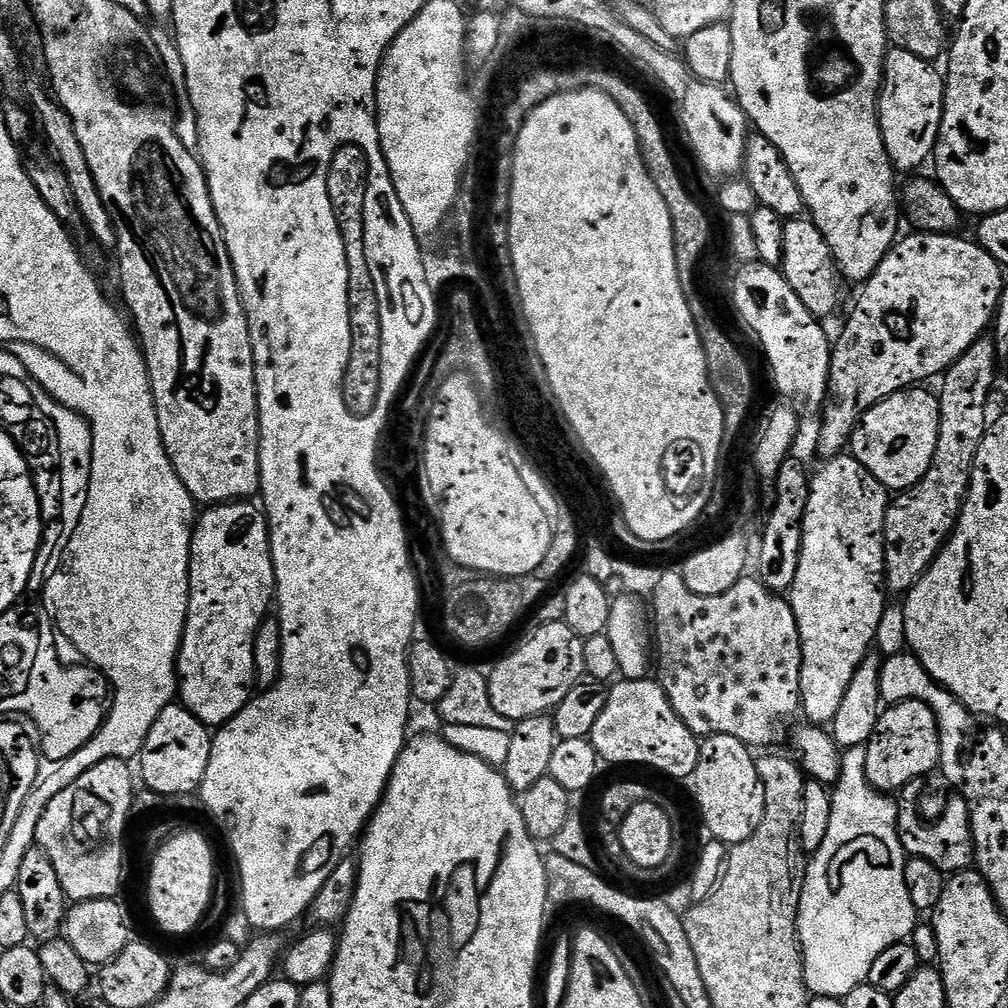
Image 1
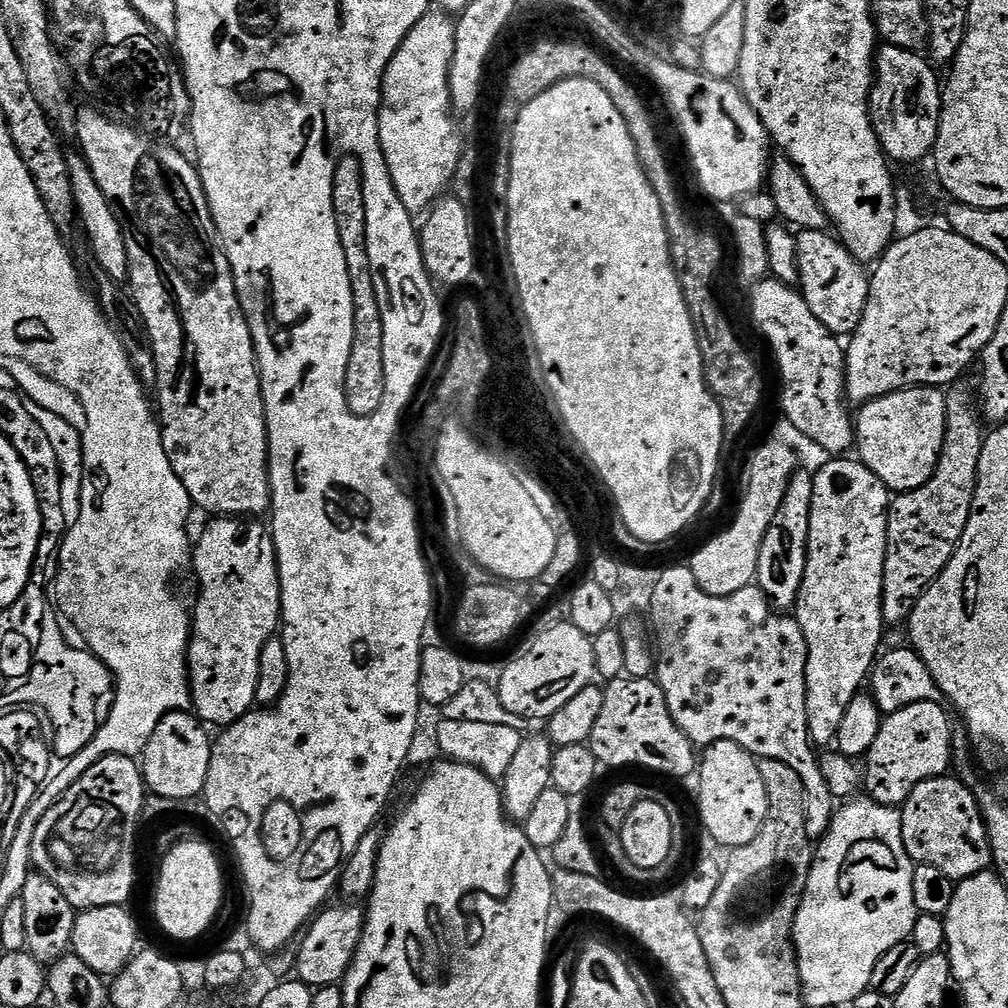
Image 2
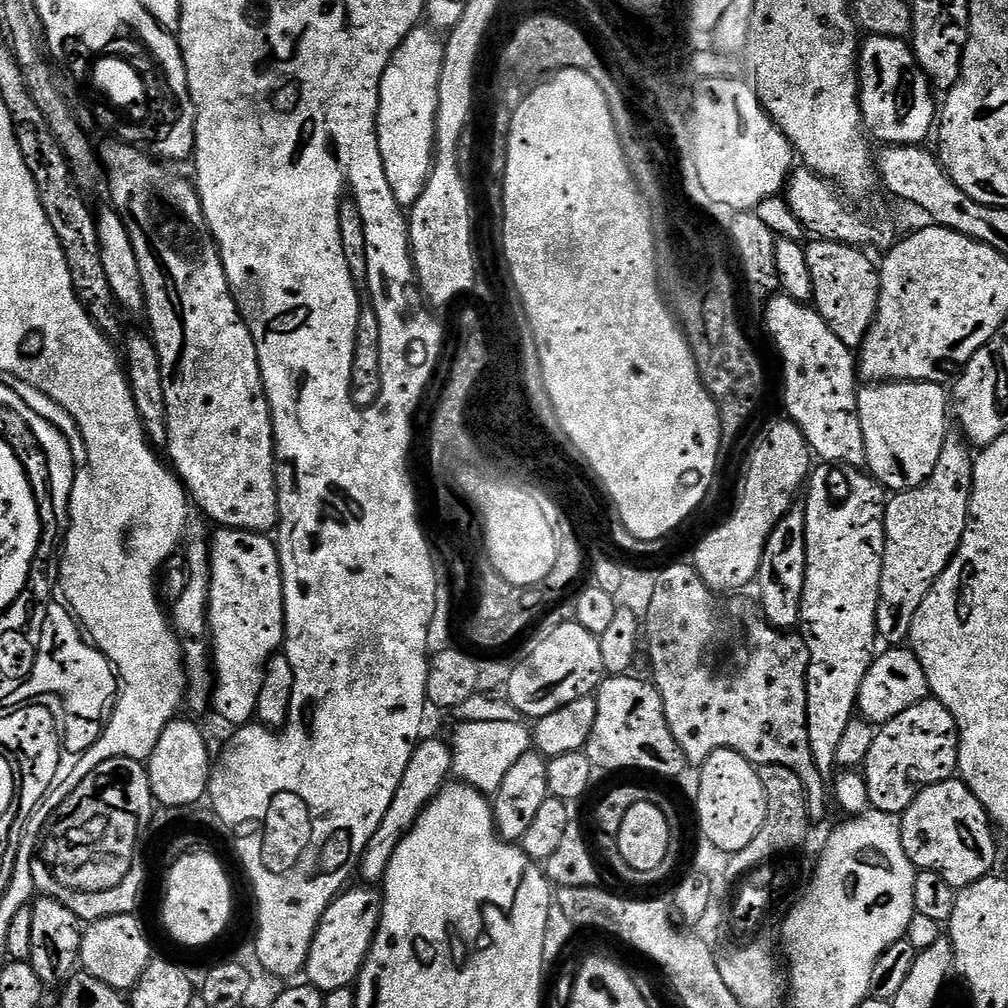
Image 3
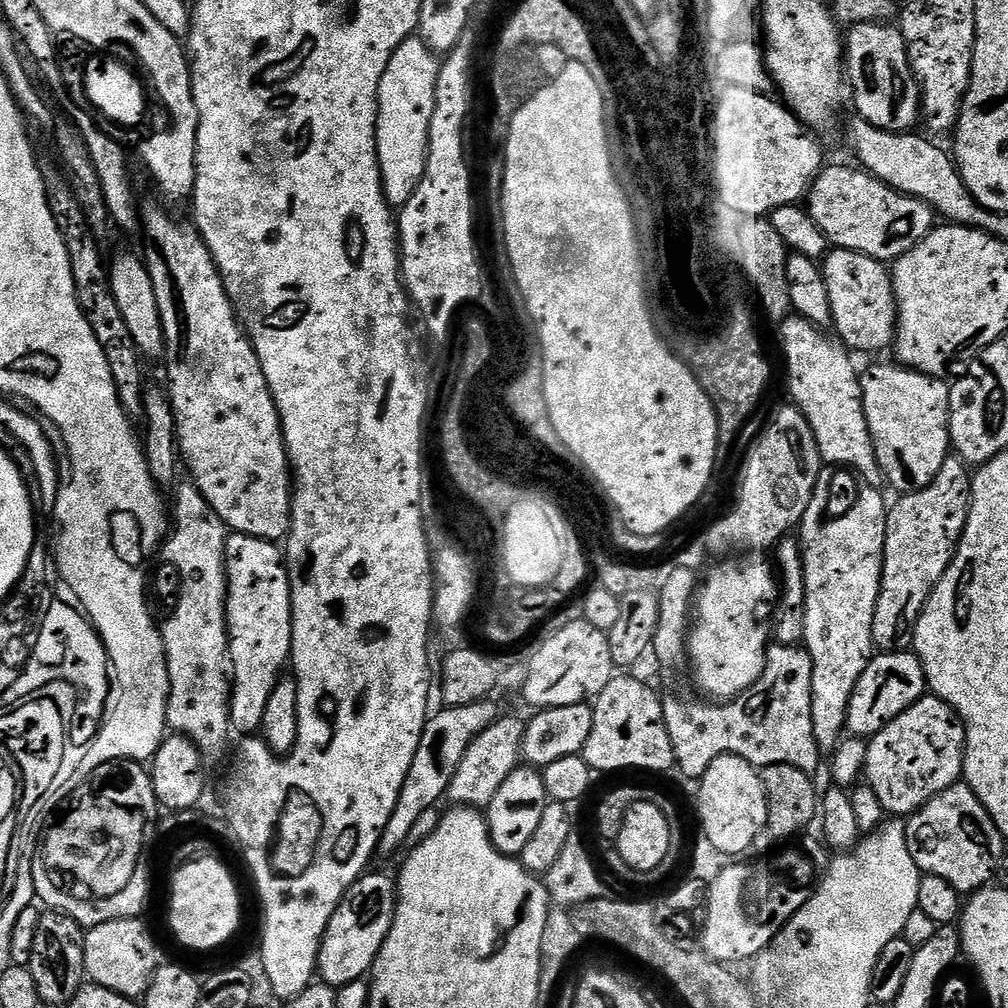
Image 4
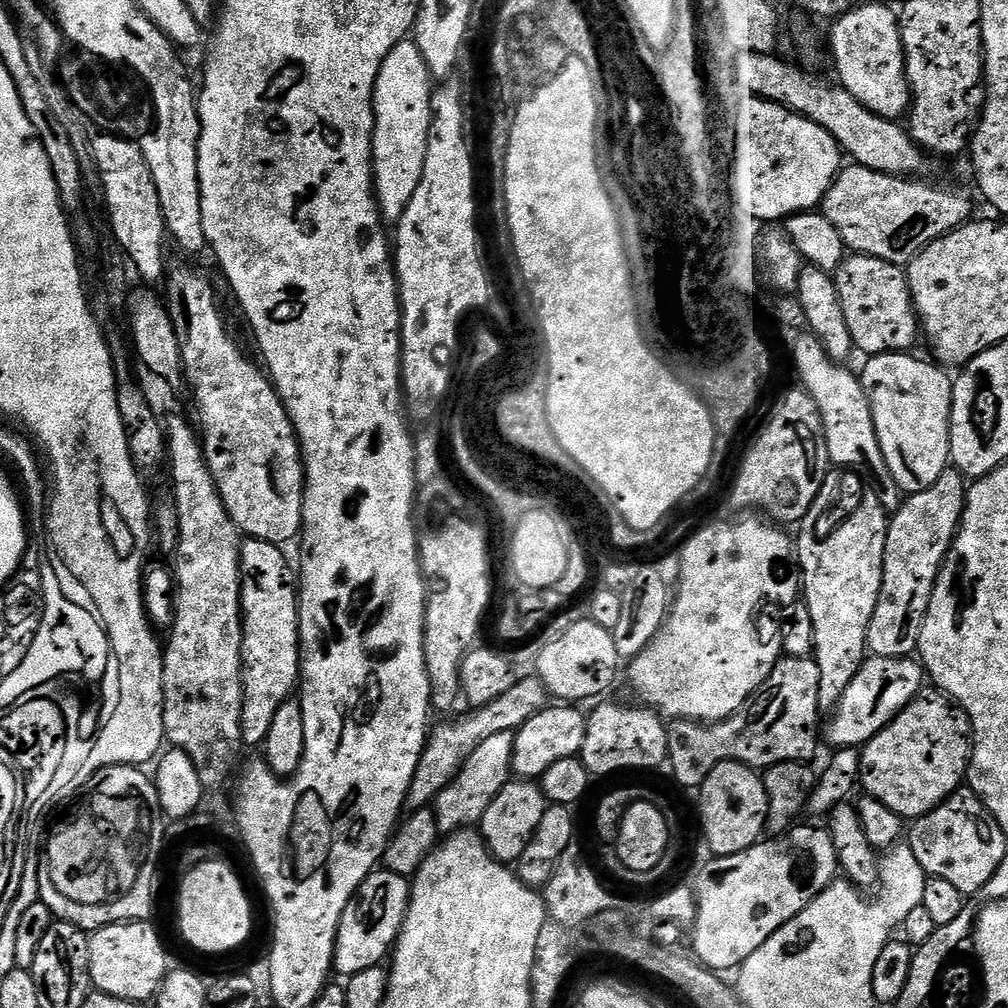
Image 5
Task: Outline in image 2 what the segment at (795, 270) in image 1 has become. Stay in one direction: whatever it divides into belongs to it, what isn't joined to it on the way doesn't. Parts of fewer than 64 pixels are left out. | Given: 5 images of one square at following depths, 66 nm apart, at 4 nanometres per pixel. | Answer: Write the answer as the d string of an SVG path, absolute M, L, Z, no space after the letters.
M797 231L796 242L800 275L798 291L804 297L806 306L810 306L810 314L814 314L814 318L818 318L818 322L822 322L822 326L826 326L833 336L851 336L866 310L866 298L870 294L869 269L855 260L839 239L827 231Z

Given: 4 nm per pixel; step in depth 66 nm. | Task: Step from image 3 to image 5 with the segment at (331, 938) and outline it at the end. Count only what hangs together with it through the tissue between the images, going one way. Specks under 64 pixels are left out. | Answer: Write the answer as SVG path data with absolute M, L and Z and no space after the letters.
M373 870L364 879L338 922L332 963L335 971L341 972L341 977L362 974L362 970L383 965L389 959L392 949L396 947L396 940L400 937L411 897L409 877L385 870Z

